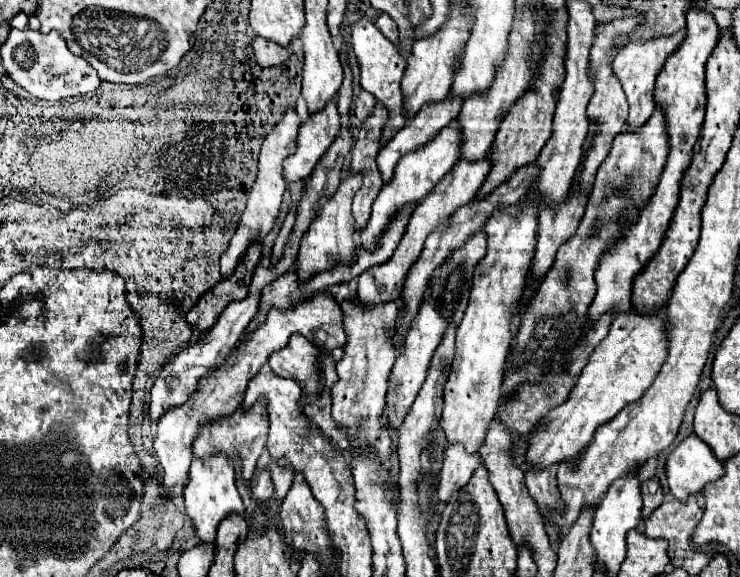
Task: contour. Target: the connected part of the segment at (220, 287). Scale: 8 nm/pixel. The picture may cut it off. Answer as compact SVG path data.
M254 245L254 249L250 249L250 253L246 253L246 261L242 261L242 265L238 265L238 273L234 273L234 277L228 277L226 281L220 281L216 287L206 291L200 297L200 301L190 309L190 313L186 315L186 321L202 333L212 329L214 323L218 321L220 313L232 301L242 301L248 295L246 287L250 287L250 283L252 283L252 275L260 263L260 257L262 257L260 245Z

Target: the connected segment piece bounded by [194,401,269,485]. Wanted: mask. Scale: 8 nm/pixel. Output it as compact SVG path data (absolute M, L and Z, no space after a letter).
M257 401L250 408L250 413L242 413L240 407L228 417L228 421L216 421L214 425L210 425L210 429L206 429L206 433L202 433L202 437L198 437L198 441L194 441L194 457L198 459L208 459L216 453L224 453L228 457L228 461L234 465L236 459L242 459L242 481L246 485L250 485L252 477L254 477L254 469L256 469L256 461L260 457L260 453L266 447L268 441L269 420L264 401Z

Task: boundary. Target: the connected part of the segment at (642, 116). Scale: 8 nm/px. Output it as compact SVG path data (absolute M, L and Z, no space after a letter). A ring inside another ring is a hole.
M680 29L674 35L662 35L662 37L654 37L654 39L648 39L648 41L632 39L616 53L612 67L614 67L616 77L622 81L624 93L626 93L628 103L630 103L630 113L628 113L630 127L642 125L642 121L646 121L646 117L650 117L650 113L654 111L654 105L656 105L656 101L654 101L656 75L660 73L666 57L682 43L684 35L686 35L686 29Z

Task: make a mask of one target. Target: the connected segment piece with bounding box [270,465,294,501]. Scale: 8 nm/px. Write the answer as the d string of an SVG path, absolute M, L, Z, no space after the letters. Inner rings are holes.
M280 465L270 467L270 471L274 473L274 485L276 485L276 493L278 493L278 501L282 501L282 497L288 493L288 489L292 487L294 475L290 473L290 469L282 469Z

